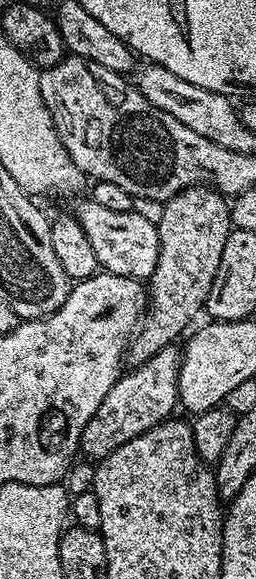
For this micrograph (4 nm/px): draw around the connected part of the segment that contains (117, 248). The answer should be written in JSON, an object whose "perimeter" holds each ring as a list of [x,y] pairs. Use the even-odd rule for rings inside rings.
{"perimeter":[[[84,197],[84,200],[74,208],[74,214],[79,219],[82,229],[86,229],[86,237],[90,237],[94,257],[103,270],[131,279],[151,280],[158,265],[160,228],[153,220],[143,218],[142,210],[114,213],[111,209],[98,205],[98,201],[91,197]]]}

